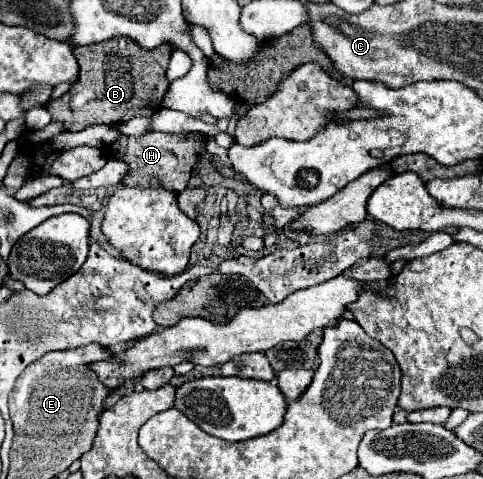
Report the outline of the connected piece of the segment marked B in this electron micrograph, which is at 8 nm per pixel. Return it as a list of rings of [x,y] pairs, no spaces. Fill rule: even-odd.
[[[116,37],[104,43],[74,47],[80,65],[76,85],[58,99],[46,103],[52,119],[64,123],[66,131],[82,131],[90,125],[118,125],[132,117],[152,117],[160,107],[168,89],[166,69],[172,47],[160,45],[144,51],[134,39]]]

